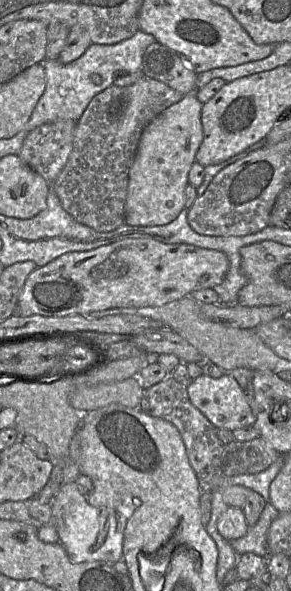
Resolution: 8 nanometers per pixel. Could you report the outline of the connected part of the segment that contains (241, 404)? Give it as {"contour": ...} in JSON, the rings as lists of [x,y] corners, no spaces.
{"contour":[[[230,373],[220,378],[201,375],[187,384],[187,392],[191,403],[217,428],[231,431],[253,426],[256,416],[252,411],[249,398],[235,377]]]}

